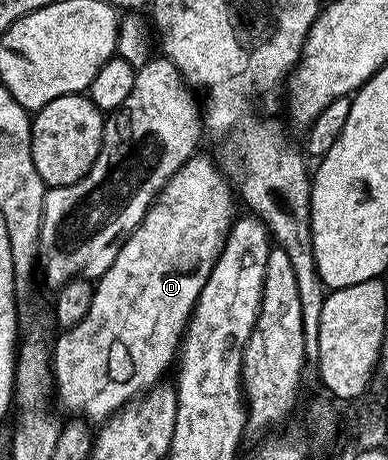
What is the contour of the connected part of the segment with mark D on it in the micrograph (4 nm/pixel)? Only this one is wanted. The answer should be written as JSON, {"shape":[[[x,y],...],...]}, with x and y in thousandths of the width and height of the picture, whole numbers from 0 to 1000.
{"shape":[[[518,339],[490,341],[418,407],[392,450],[369,467],[358,493],[312,526],[296,572],[286,572],[268,598],[247,604],[235,676],[224,676],[193,711],[165,717],[149,741],[144,735],[134,752],[142,872],[178,902],[206,902],[232,920],[268,920],[304,889],[351,874],[407,835],[423,822],[415,817],[433,807],[436,791],[438,802],[448,791],[487,687],[508,665],[513,633],[523,633],[523,615],[534,615],[606,478],[603,404],[552,343],[546,350]]]}

